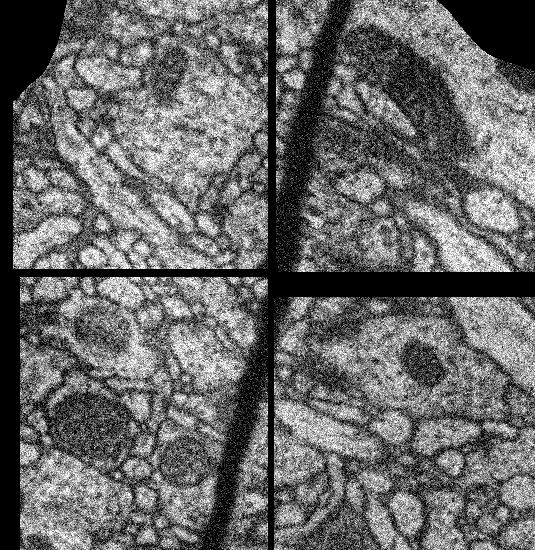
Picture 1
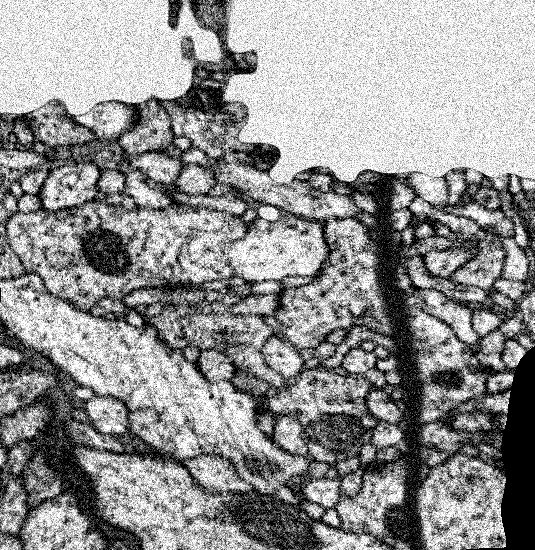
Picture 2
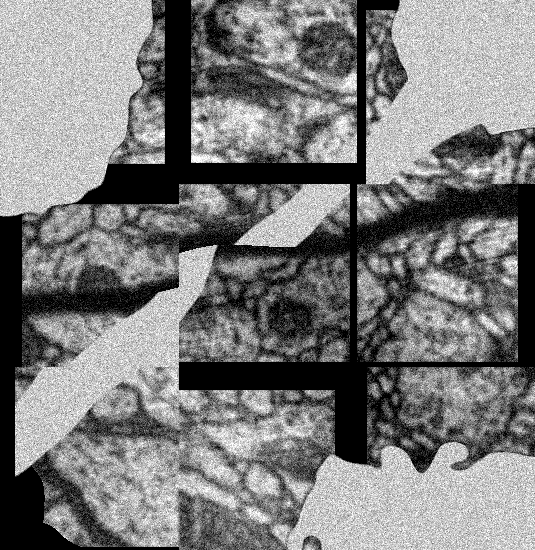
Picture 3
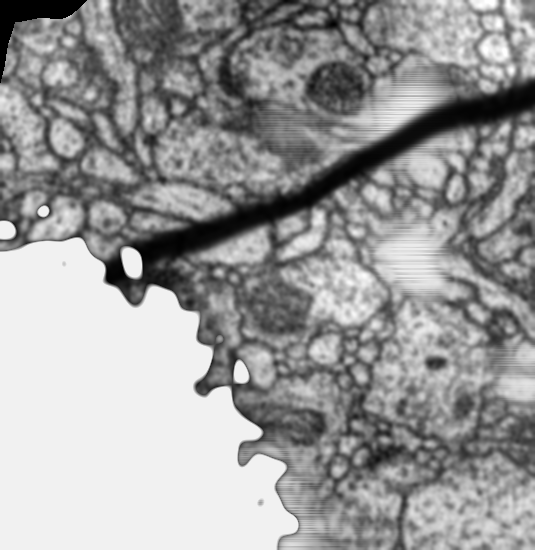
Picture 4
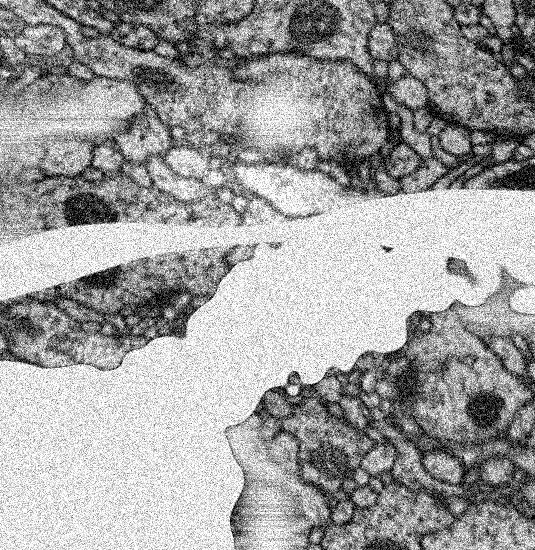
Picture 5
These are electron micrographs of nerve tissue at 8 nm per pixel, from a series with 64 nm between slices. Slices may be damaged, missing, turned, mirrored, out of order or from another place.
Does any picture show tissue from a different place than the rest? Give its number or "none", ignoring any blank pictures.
none

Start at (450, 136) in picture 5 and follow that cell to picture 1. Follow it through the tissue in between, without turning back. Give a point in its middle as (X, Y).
(91, 255)

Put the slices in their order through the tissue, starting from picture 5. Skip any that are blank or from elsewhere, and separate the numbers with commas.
5, 2, 3, 4, 1

